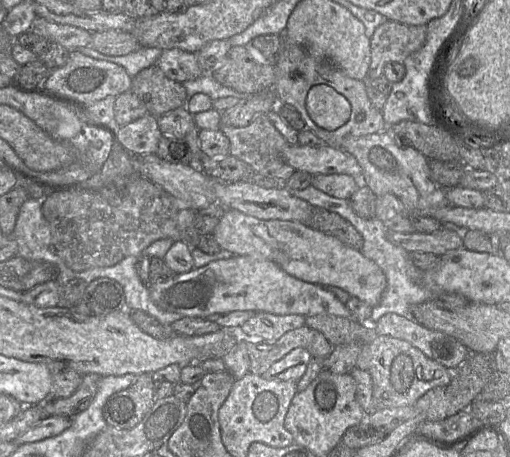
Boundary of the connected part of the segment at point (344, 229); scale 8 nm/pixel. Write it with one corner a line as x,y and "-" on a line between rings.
313,207
310,225
307,226
335,237
353,249
361,251
363,247
361,234
348,221
334,212

